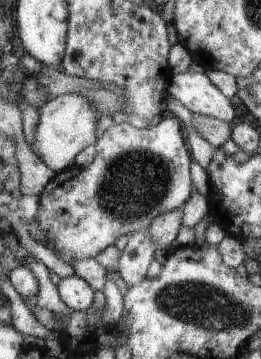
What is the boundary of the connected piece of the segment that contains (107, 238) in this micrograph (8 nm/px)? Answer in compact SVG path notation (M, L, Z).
M166 111L145 129L135 128L129 123L110 126L94 144L97 156L87 168L74 166L57 172L43 188L38 197L39 212L35 220L39 222L39 230L47 236L49 250L55 252L57 258L67 263L95 258L105 248L115 245L118 237L145 232L159 214L180 209L191 198L194 190L190 172L192 156L183 139L183 124Z

